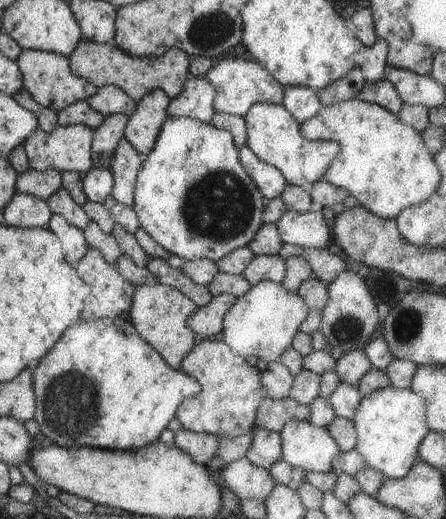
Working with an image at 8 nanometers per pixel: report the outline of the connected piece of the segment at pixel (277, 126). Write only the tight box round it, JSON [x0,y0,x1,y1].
[244,104,342,187]

